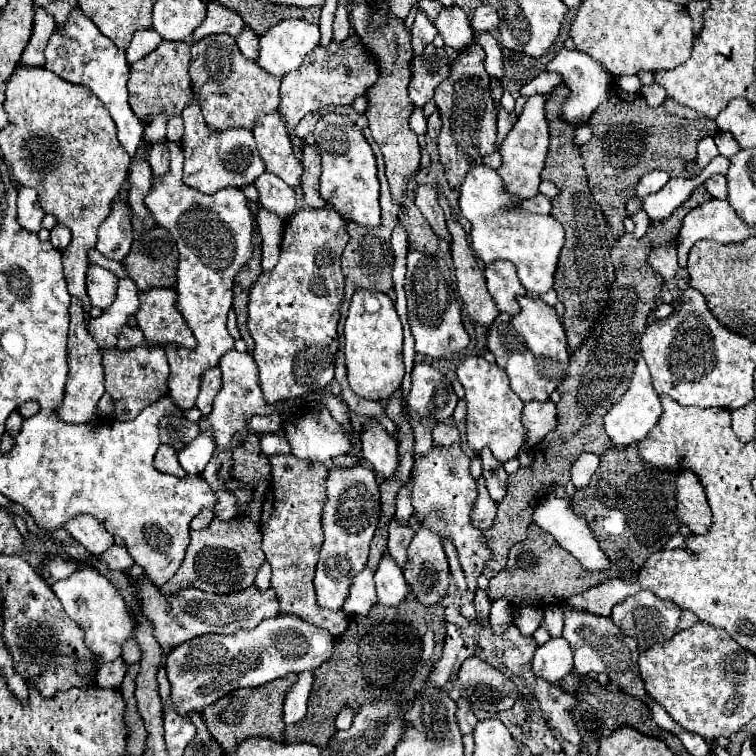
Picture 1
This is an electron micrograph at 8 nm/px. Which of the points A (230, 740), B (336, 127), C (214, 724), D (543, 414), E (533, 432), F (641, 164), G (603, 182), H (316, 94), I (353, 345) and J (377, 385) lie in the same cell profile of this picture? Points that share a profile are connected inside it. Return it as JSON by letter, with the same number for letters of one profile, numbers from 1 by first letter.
{"A":1,"B":2,"C":1,"D":3,"E":3,"F":4,"G":4,"H":5,"I":6,"J":6}

